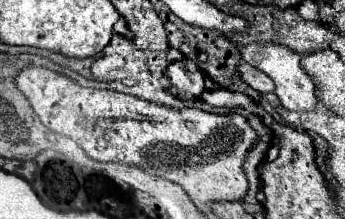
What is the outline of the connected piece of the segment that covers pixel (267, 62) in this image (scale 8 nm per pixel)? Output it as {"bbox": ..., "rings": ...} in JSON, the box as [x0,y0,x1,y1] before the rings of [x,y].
{"bbox":[241,42,317,112],"rings":[[[251,42],[241,50],[241,58],[249,66],[265,72],[275,82],[275,94],[281,100],[283,108],[297,110],[297,112],[299,110],[307,112],[307,110],[317,106],[315,84],[311,84],[311,78],[307,74],[303,74],[303,70],[299,68],[299,58],[301,56],[297,52],[293,52],[291,48],[285,48],[285,46],[275,44],[275,42]]]}

